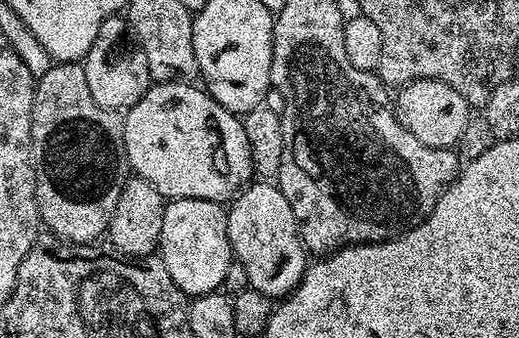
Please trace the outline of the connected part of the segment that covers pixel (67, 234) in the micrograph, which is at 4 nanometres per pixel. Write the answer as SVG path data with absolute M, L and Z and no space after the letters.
M74 61L52 64L35 83L35 98L31 112L31 160L35 166L35 198L39 219L63 241L83 245L95 241L111 228L117 199L129 176L123 117L114 109L101 107L89 92L83 65Z

